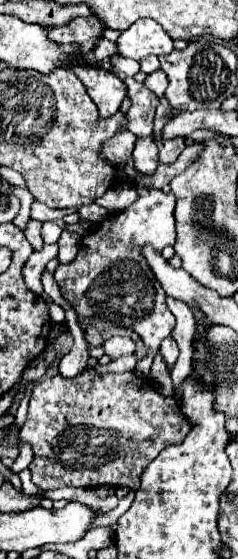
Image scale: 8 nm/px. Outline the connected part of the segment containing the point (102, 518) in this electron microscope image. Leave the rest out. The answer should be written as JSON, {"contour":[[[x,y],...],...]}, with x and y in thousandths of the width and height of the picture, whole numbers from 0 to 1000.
{"contour":[[[546,880],[529,891],[513,891],[504,902],[496,902],[479,912],[462,912],[462,916],[445,916],[445,919],[412,919],[412,923],[395,927],[395,934],[387,934],[387,945],[403,945],[403,941],[471,941],[471,937],[546,909],[555,894],[563,894],[563,880]]]}

